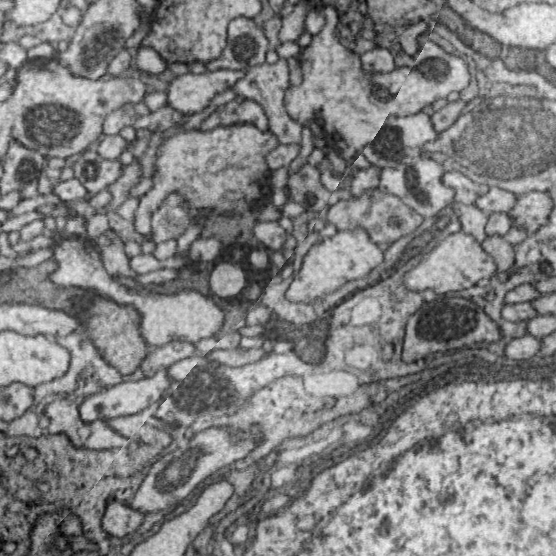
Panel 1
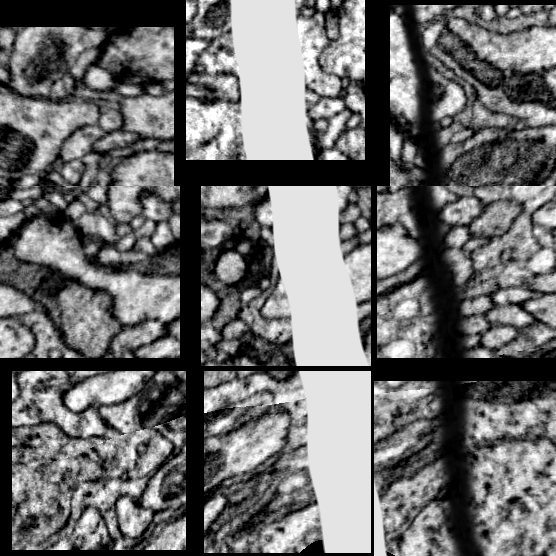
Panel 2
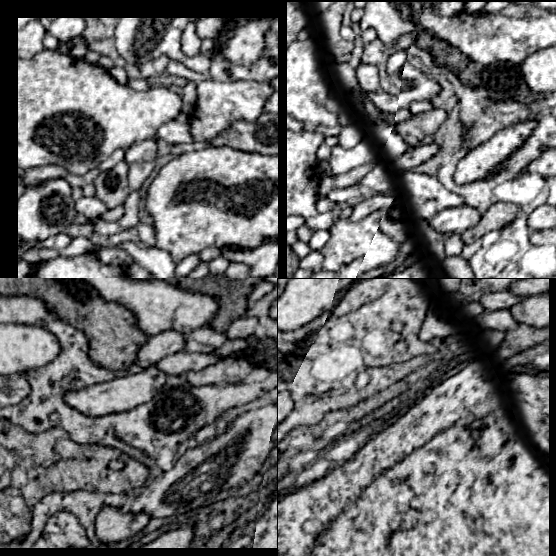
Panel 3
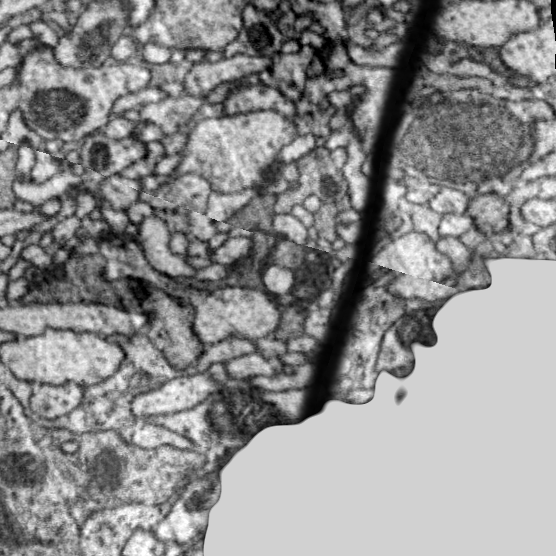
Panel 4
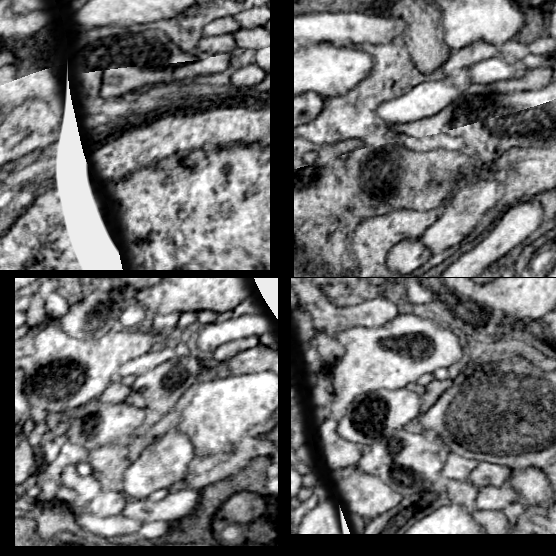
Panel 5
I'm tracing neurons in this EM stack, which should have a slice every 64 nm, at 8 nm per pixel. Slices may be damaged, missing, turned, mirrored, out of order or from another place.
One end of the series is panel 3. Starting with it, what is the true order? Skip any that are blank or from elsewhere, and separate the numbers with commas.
3, 2, 1, 4, 5

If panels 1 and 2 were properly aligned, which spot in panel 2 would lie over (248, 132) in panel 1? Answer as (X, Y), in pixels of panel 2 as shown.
(222, 99)

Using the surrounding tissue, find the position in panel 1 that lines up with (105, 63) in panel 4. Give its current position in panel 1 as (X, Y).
(102, 79)

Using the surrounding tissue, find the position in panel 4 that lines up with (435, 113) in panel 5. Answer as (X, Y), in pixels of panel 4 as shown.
(195, 405)

